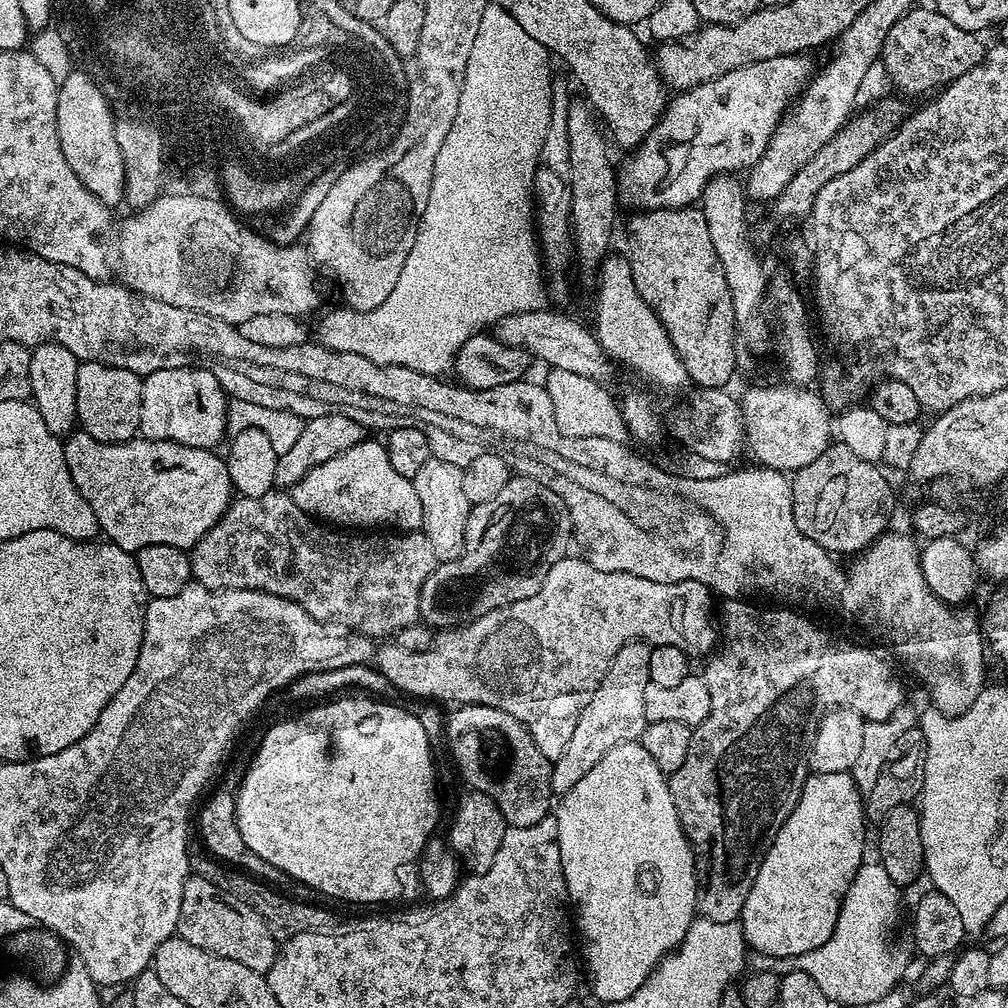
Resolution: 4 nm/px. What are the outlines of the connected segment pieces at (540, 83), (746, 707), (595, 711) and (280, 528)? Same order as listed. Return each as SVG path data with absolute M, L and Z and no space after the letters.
M496 6L491 10L486 10L482 14L482 18L478 22L478 34L474 37L474 47L470 50L470 62L466 62L466 78L462 82L462 98L458 98L458 115L454 117L454 126L450 126L450 134L446 134L446 142L442 146L442 150L438 150L438 158L434 164L434 174L436 177L432 179L432 185L430 186L430 198L426 202L426 210L422 214L422 222L420 223L420 229L416 235L416 241L410 250L410 254L406 258L404 272L402 274L398 274L398 283L394 285L394 290L390 290L390 298L386 298L386 302L382 302L382 306L378 306L370 312L353 312L351 310L345 311L343 307L340 307L341 309L330 309L329 312L317 322L316 332L314 328L315 339L320 345L322 345L322 347L329 348L335 352L353 352L354 354L360 354L362 358L368 358L370 362L374 362L375 364L389 364L390 366L413 368L414 370L418 370L427 376L443 377L445 375L444 371L446 371L447 368L449 371L449 369L453 367L454 357L457 350L459 350L459 348L461 348L471 336L483 333L485 329L487 329L484 328L487 324L492 326L499 321L502 315L500 304L512 304L508 306L544 306L549 303L549 296L546 291L546 276L542 271L541 254L538 251L538 246L534 237L534 220L532 217L534 212L533 174L537 170L540 155L543 150L543 139L546 137L547 126L550 124L551 96L554 77L552 77L552 68L548 65L548 60L550 61L550 53L548 49L542 46L542 42L534 42L534 38L530 38L530 34L526 34L526 30L522 30L522 26L518 26L518 22L514 22L514 18L509 14L509 12Z
M728 598L723 601L724 605L719 605L718 608L718 647L707 657L706 663L708 665L702 669L702 675L704 677L704 681L706 682L706 686L710 690L710 714L706 716L704 721L700 724L695 725L692 728L692 741L690 742L690 754L686 758L686 762L682 762L682 766L678 766L678 770L674 770L668 776L668 785L670 786L670 794L674 798L674 806L678 810L678 818L682 822L682 830L686 834L686 838L690 842L690 846L692 847L692 853L696 856L696 866L699 872L698 883L696 885L696 910L697 913L703 919L709 920L710 922L734 922L735 920L740 919L740 915L742 914L742 906L746 906L746 894L750 894L750 886L754 886L754 878L758 878L758 870L762 866L762 858L766 858L766 854L768 853L768 847L772 845L772 839L778 834L778 830L782 826L782 822L786 822L786 818L790 818L790 814L794 810L794 806L798 802L798 798L802 794L802 790L804 789L804 783L806 782L806 778L810 774L810 760L806 755L806 749L811 745L812 739L816 736L816 731L818 730L818 726L820 725L821 718L827 714L827 712L832 711L833 708L852 708L856 712L860 713L861 716L864 717L865 721L869 720L888 720L891 718L893 714L897 712L899 708L905 703L904 700L904 688L900 685L900 680L896 677L896 672L891 668L890 665L887 664L886 661L883 660L882 657L879 656L878 653L875 652L872 648L863 648L860 644L855 644L852 640L847 640L844 636L835 636L834 633L831 632L828 628L823 628L820 624L815 624L814 621L811 620L808 616L803 616L800 613L800 610L793 610L788 606L776 606L780 608L759 608L759 603L749 602L744 598Z
M631 640L614 654L598 690L594 690L594 698L586 702L586 710L582 710L582 718L578 718L578 726L574 726L574 735L570 738L570 746L562 750L562 754L552 765L552 790L557 797L564 796L574 785L586 778L598 762L602 762L605 754L610 754L614 746L622 746L631 740L639 741L644 727L648 725L646 718L646 686L650 684L650 654L653 645L642 640Z
M273 490L265 494L264 497L244 497L233 499L226 511L222 514L220 521L211 528L202 539L198 541L195 548L191 549L190 559L192 561L192 574L195 583L222 590L223 588L259 588L262 592L272 592L276 596L287 596L289 600L294 600L298 604L303 604L304 608L316 620L321 620L323 624L339 626L345 630L361 632L364 636L378 640L378 638L390 638L400 632L408 625L419 621L421 590L426 578L433 573L439 564L437 555L434 554L434 546L431 545L422 530L415 532L392 532L385 534L376 532L373 534L352 534L347 531L337 530L332 526L325 526L321 521L308 516L292 500L291 495L284 490Z

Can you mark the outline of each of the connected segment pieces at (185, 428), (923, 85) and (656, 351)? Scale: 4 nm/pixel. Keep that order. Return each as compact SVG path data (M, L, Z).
M167 368L166 370L154 370L149 376L143 377L144 385L142 386L142 410L140 411L140 430L139 435L145 440L173 440L179 444L186 446L194 446L195 448L215 449L216 443L226 435L228 427L228 409L229 401L226 399L226 393L223 386L218 382L218 378L214 378L214 374L210 374L210 370L205 368Z
M917 6L902 14L894 26L890 26L879 61L885 64L891 87L897 88L897 93L905 97L920 96L923 92L935 93L983 60L986 44L980 39L977 33L954 26L943 11Z
M609 254L598 269L600 285L596 288L596 340L602 346L609 360L617 365L625 364L632 372L637 372L644 380L649 380L656 388L676 392L679 388L689 387L686 366L674 350L666 330L654 311L638 294L632 277L632 263L627 255Z

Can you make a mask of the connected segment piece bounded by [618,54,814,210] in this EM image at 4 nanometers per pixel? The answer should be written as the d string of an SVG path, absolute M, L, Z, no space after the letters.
M804 54L766 58L722 78L702 82L702 86L683 89L668 101L660 121L652 127L650 134L641 144L636 145L632 156L618 168L618 200L631 210L649 208L686 208L695 205L714 177L725 174L740 174L752 168L758 158L768 148L774 130L780 124L790 102L795 101L798 93L808 83L814 72L814 64Z

